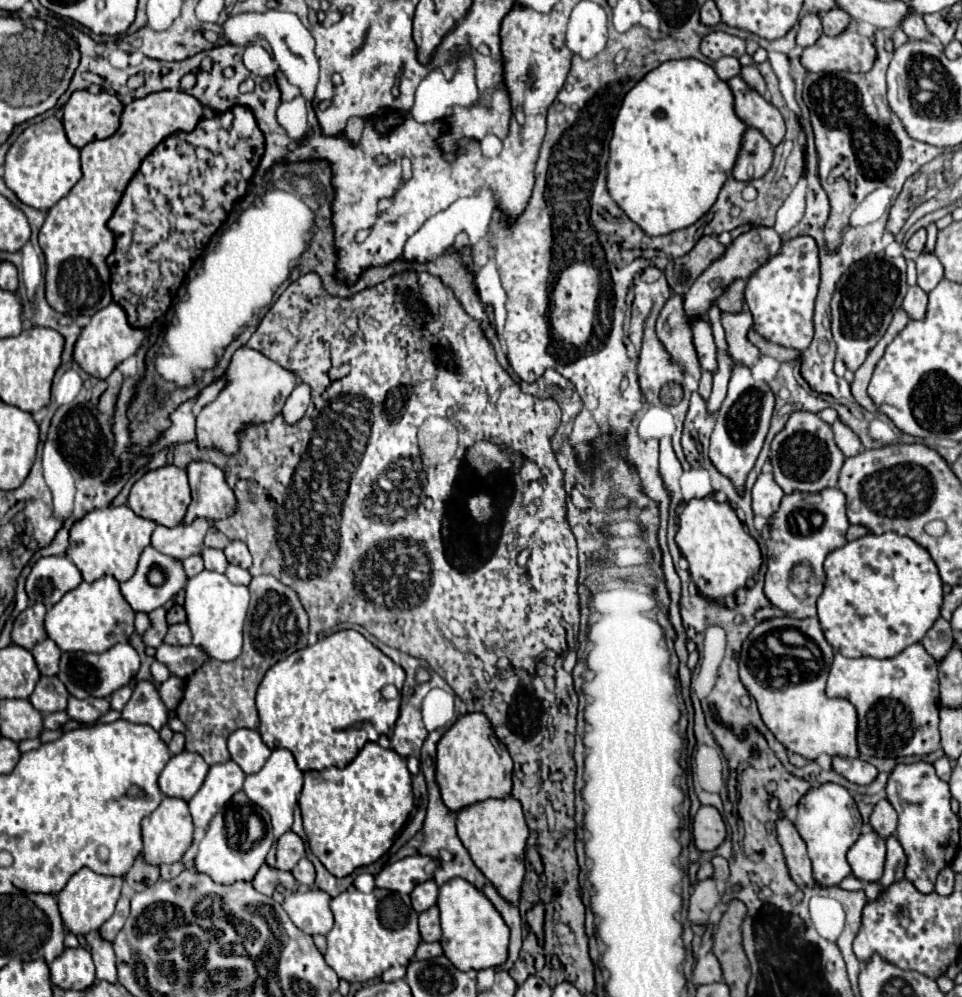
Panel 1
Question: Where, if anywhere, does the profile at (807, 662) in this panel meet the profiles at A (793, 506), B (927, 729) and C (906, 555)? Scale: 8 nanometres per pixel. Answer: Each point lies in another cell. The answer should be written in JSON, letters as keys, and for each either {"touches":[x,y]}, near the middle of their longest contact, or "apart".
{"A":{"touches":[800,617]},"B":{"touches":[845,699]},"C":{"touches":[824,635]}}

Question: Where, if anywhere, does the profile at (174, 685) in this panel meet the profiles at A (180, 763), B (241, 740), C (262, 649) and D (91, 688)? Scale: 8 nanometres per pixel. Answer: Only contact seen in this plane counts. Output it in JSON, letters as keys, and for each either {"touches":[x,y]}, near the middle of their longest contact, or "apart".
{"A":"apart","B":"apart","C":{"touches":[182,695]},"D":"apart"}

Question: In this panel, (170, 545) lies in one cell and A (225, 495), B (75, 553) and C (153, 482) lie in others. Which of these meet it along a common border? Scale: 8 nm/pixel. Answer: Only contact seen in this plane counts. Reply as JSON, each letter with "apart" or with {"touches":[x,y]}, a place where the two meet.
{"A":{"touches":[196,518]},"B":{"touches":[151,534]},"C":{"touches":[170,527]}}

